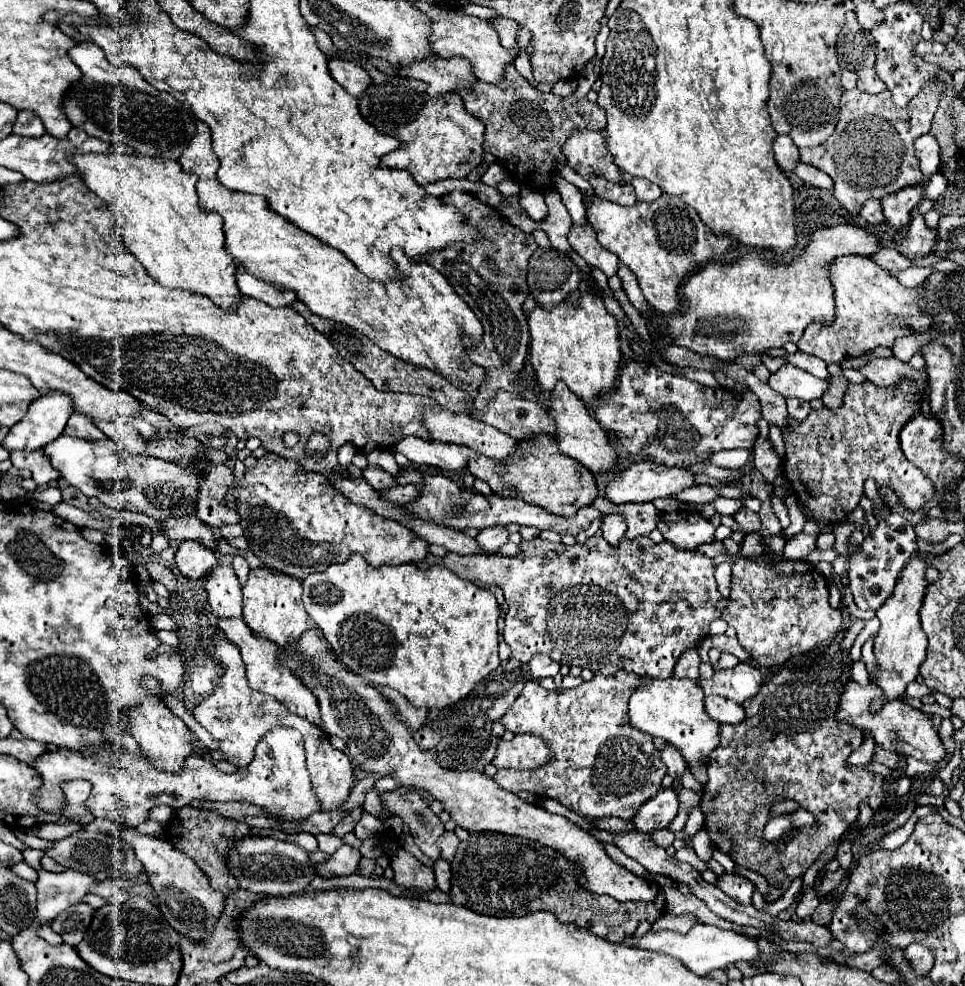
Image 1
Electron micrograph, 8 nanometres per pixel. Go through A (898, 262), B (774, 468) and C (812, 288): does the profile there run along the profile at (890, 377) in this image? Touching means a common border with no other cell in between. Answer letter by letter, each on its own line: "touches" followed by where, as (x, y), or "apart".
A: apart
B: apart
C: apart

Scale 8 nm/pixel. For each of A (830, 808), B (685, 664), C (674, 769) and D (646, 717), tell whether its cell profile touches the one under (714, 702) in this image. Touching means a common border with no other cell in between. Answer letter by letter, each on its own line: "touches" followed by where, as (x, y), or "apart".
A: touches (739, 722)
B: apart
C: apart
D: touches (708, 714)

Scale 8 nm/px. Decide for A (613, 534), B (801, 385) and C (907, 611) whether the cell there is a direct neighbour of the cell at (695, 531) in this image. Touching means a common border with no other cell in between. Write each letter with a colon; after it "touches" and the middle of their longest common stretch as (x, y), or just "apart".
A: apart
B: apart
C: apart

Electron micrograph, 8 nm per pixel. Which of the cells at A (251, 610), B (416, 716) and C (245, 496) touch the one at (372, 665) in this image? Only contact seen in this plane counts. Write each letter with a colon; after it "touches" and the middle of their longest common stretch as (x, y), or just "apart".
A: touches (303, 602)
B: touches (404, 696)
C: touches (366, 562)

